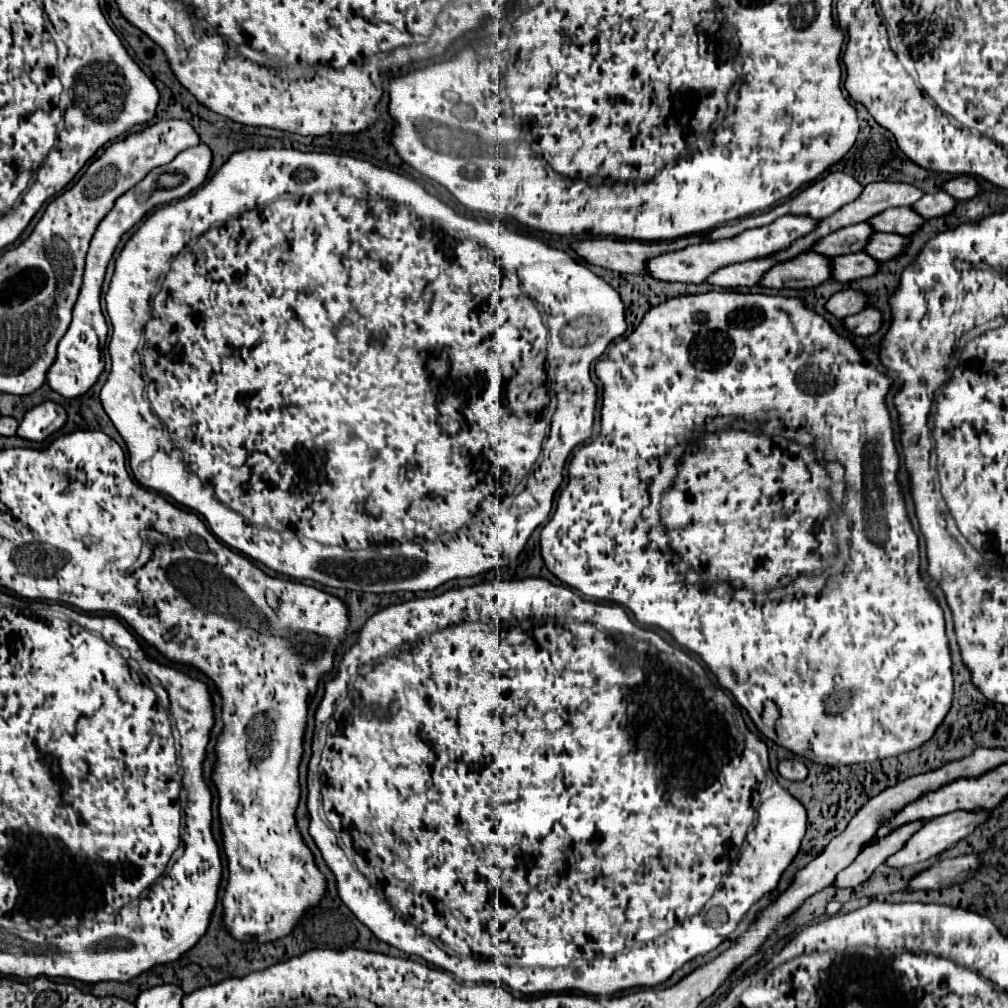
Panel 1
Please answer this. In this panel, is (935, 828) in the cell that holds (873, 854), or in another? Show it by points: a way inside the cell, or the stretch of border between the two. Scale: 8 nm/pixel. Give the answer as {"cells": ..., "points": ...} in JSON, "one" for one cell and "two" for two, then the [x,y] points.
{"cells":"two","points":[[886,864],[886,859],[889,859],[890,855],[894,855],[894,853],[902,849],[906,841],[922,827],[923,822]]}

